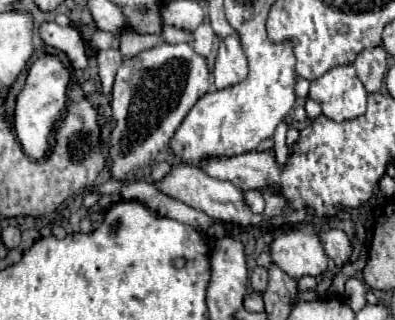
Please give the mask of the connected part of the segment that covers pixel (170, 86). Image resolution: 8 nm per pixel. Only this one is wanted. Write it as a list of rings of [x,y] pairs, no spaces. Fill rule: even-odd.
[[[159,44],[149,50],[139,52],[133,58],[125,58],[121,68],[117,70],[115,84],[113,84],[113,116],[115,116],[115,130],[109,136],[109,156],[113,160],[113,178],[127,178],[135,168],[149,166],[157,154],[167,148],[167,142],[173,138],[177,128],[181,126],[187,112],[195,106],[195,102],[207,92],[209,88],[209,68],[203,56],[195,54],[189,44]]]

